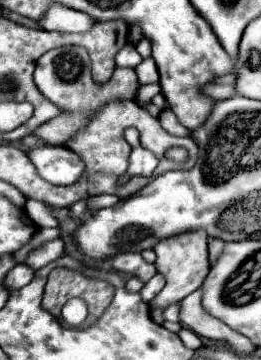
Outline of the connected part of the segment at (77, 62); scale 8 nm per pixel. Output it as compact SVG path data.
M63 46L43 54L37 60L35 84L41 90L41 94L49 98L53 104L57 104L61 110L61 128L37 128L33 132L35 136L43 136L51 146L65 146L71 140L71 136L77 134L99 108L113 100L133 100L139 90L137 74L131 68L117 68L109 82L95 84L91 78L89 54L81 46Z

